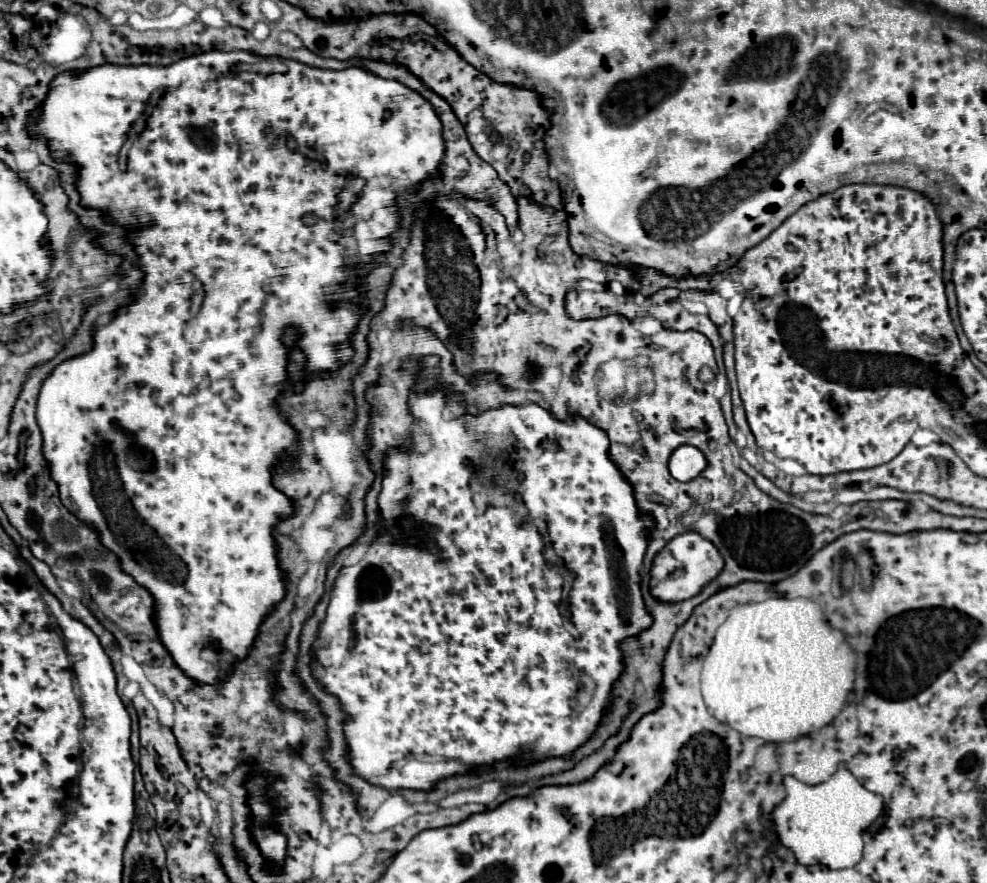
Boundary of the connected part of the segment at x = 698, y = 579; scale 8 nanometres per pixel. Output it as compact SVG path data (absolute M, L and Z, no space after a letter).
M684 532L666 544L666 550L658 554L652 566L650 590L656 598L664 602L682 602L696 596L710 580L714 580L724 568L724 558L720 550L698 532Z

